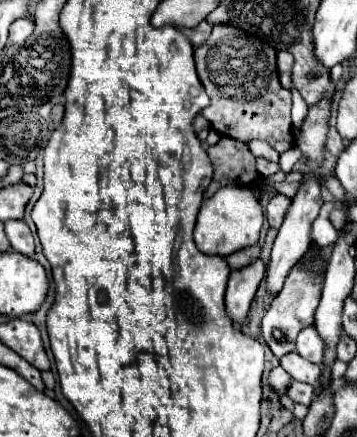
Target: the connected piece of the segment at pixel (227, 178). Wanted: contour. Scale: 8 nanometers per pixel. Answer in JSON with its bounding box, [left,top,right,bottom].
[204,137,260,197]

